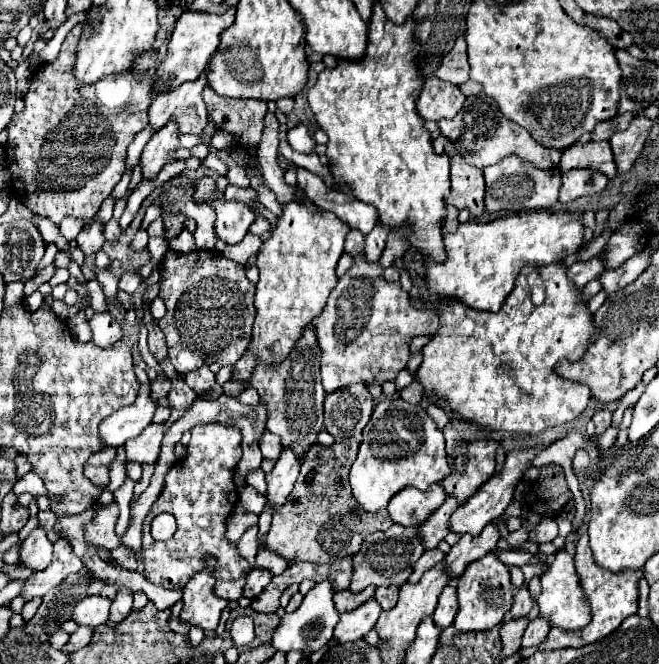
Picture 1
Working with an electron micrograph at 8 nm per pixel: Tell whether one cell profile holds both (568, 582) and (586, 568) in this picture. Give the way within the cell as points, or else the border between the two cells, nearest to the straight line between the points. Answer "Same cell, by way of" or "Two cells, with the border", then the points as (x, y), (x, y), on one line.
Two cells, with the border (552, 629), (580, 630), (587, 626), (591, 619), (590, 608), (585, 602), (585, 595), (579, 584), (579, 577), (574, 565), (574, 556)

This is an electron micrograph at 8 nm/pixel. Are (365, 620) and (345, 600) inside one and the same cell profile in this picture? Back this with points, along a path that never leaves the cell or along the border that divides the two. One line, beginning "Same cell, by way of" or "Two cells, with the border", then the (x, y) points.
Two cells, with the border (340, 613), (345, 613), (349, 610), (357, 609), (357, 606), (361, 606), (361, 604), (368, 602), (371, 598), (374, 597)

